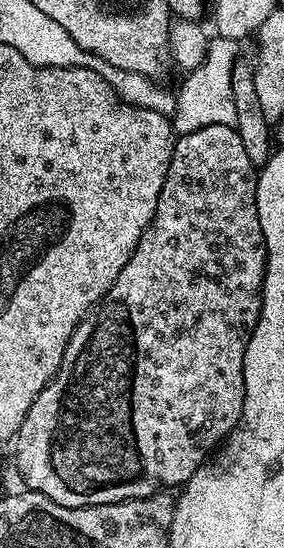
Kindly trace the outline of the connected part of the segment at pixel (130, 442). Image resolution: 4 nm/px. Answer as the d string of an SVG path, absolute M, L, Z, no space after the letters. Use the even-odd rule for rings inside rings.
M212 125L208 128L200 128L191 134L183 134L174 143L174 155L168 168L168 176L164 180L164 188L160 192L158 207L154 213L154 219L150 221L150 227L144 232L144 236L139 240L138 246L134 249L134 254L128 260L128 264L120 272L120 276L115 280L114 286L107 292L100 305L93 312L87 314L85 320L76 328L76 332L70 338L68 348L64 352L64 360L60 368L54 374L54 379L42 389L36 396L32 408L28 408L28 416L24 416L24 424L18 429L16 443L18 442L18 470L22 473L22 478L27 491L43 493L44 496L53 500L56 504L67 506L68 508L80 508L81 506L99 506L100 504L112 504L113 502L127 502L133 498L148 498L152 494L159 493L160 488L170 488L166 486L181 487L185 482L193 477L202 466L205 466L208 459L225 443L226 439L238 429L242 421L244 412L244 400L246 399L246 389L244 388L244 352L248 348L248 340L260 320L262 311L262 285L266 275L266 241L264 232L260 228L260 216L256 212L256 184L258 174L256 167L249 160L244 152L243 141L235 130L234 126Z

